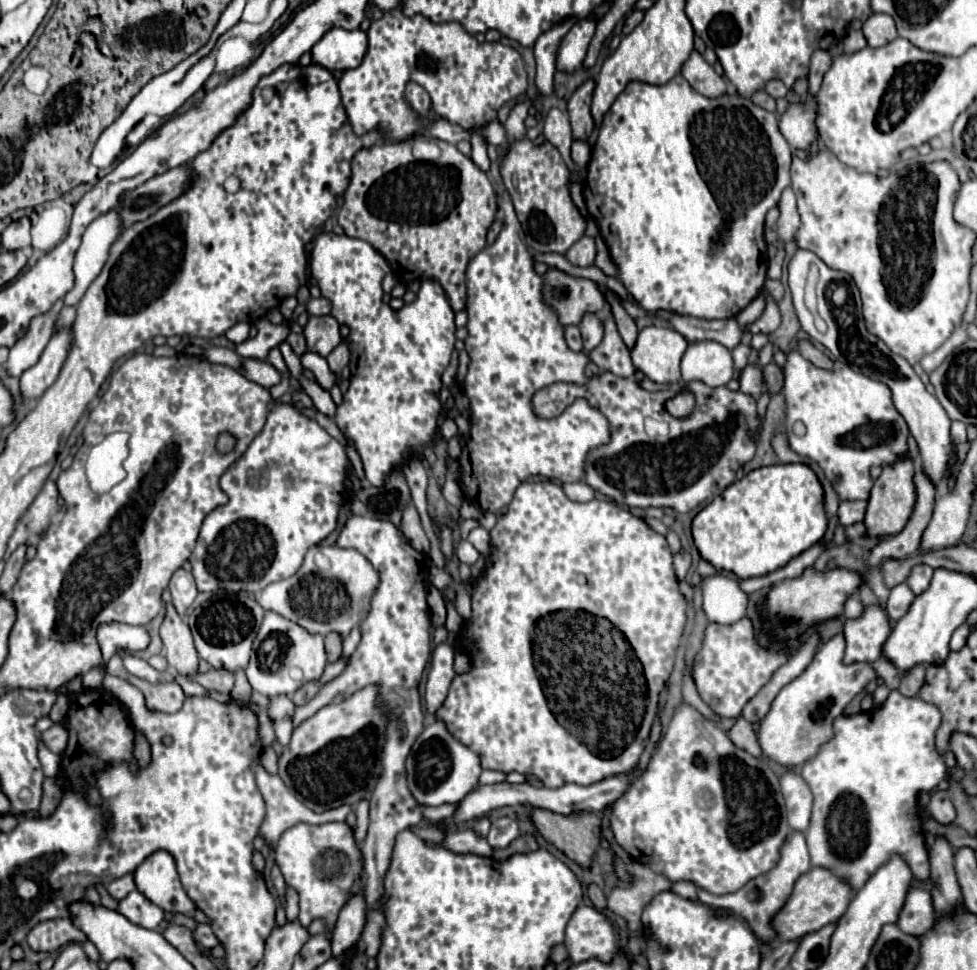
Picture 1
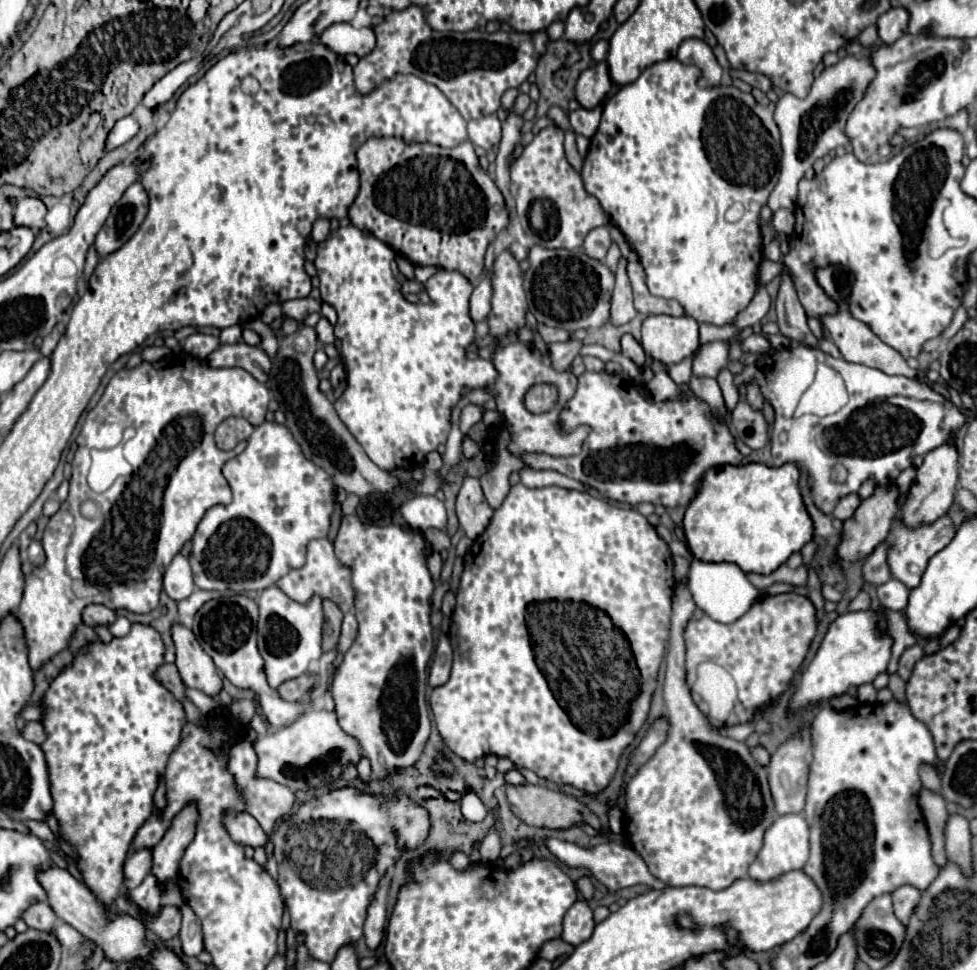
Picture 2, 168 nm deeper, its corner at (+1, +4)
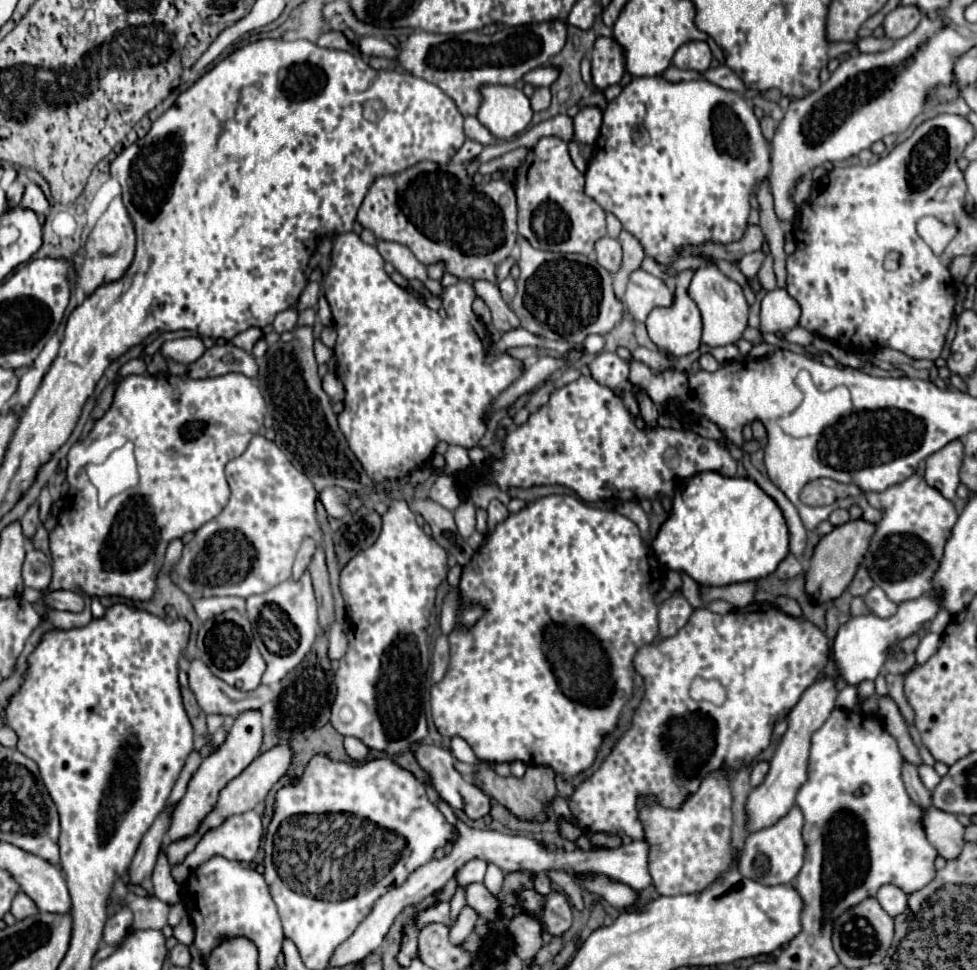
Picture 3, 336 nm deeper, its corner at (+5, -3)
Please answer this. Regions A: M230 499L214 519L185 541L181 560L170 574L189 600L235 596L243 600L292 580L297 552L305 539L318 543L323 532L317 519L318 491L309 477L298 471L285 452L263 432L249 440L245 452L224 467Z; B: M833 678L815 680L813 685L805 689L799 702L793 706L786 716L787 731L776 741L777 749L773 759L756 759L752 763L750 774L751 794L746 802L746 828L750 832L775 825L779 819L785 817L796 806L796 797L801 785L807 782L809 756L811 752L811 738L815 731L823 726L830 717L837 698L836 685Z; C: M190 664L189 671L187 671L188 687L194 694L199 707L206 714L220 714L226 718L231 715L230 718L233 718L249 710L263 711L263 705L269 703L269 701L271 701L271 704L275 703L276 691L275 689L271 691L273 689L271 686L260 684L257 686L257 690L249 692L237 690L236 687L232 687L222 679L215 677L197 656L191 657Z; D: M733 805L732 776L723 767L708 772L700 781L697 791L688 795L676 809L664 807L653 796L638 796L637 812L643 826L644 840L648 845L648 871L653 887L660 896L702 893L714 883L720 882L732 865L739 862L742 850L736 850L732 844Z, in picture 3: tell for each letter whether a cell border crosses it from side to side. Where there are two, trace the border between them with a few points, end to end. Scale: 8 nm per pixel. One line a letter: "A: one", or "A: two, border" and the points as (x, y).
A: one
B: two, border (769, 759), (768, 770), (764, 778), (757, 786), (752, 788)
C: one
D: one

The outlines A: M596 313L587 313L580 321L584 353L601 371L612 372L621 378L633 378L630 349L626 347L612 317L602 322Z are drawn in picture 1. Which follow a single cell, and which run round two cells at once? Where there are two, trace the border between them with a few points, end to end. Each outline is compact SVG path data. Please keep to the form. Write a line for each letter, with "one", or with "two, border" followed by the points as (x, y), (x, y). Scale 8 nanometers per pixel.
A: two, border (603, 322), (603, 336), (599, 343), (588, 353)

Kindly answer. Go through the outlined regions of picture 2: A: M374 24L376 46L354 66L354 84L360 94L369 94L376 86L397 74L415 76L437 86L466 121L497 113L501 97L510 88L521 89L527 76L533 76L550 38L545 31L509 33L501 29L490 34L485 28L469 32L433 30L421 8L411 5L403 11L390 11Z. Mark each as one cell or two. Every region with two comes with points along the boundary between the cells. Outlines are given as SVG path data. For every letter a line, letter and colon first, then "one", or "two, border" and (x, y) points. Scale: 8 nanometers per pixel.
A: one

